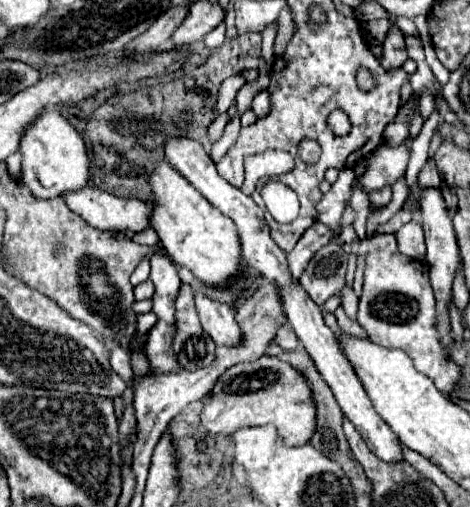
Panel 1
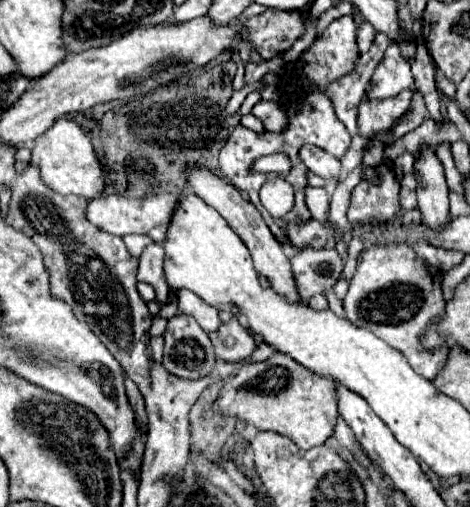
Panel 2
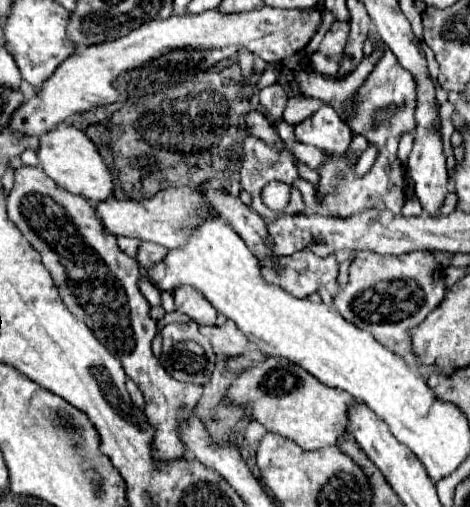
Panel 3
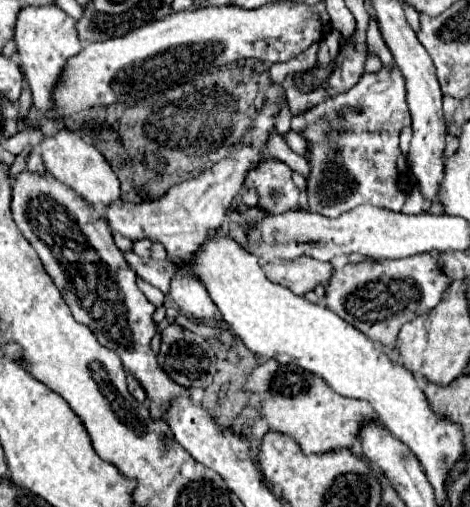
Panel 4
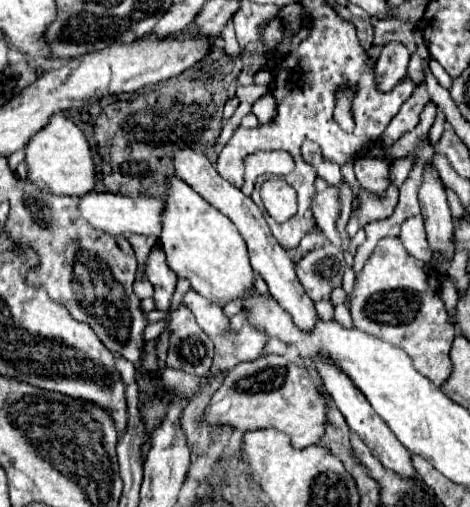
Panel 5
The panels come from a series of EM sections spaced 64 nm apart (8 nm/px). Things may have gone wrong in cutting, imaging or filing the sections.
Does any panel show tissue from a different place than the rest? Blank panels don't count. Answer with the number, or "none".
none

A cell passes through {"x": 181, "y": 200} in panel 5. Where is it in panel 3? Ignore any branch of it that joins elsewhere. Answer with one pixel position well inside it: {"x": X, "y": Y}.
{"x": 215, "y": 261}

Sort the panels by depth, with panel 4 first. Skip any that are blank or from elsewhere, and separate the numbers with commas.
4, 3, 2, 5, 1

